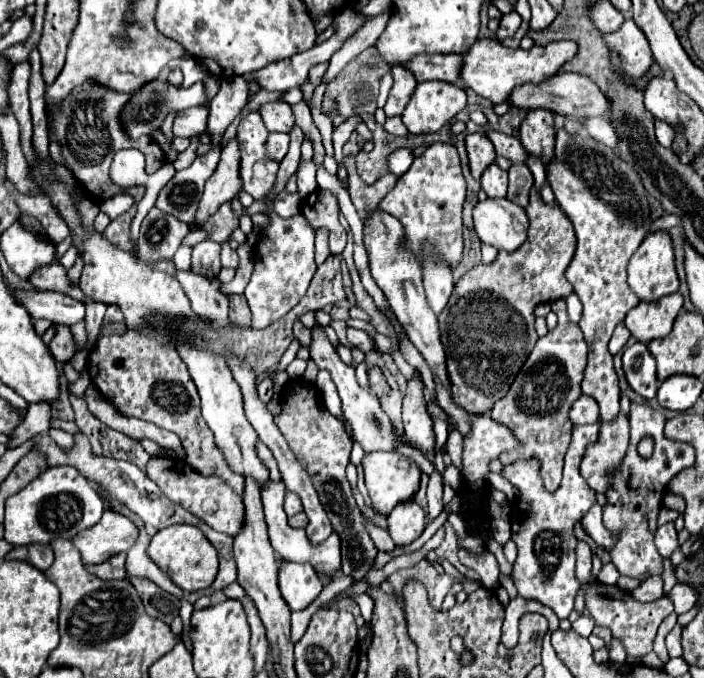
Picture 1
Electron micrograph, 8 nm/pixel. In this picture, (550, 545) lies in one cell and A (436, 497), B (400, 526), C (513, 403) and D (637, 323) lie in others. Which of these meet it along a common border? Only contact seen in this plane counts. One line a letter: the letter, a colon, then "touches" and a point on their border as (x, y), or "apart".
A: apart
B: apart
C: touches (540, 465)
D: apart

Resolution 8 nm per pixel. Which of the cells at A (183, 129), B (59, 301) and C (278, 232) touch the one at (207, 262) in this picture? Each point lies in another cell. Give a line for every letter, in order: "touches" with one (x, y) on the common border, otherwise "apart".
A: apart
B: apart
C: apart

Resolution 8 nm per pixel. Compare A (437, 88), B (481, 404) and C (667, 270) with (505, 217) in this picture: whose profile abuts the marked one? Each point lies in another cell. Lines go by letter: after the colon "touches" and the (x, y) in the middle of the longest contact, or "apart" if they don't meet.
A: apart
B: touches (526, 234)
C: apart

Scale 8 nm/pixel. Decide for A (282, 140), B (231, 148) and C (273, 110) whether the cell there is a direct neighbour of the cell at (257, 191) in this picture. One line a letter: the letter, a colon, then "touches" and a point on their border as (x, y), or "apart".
A: touches (267, 151)
B: touches (239, 161)
C: touches (263, 122)

